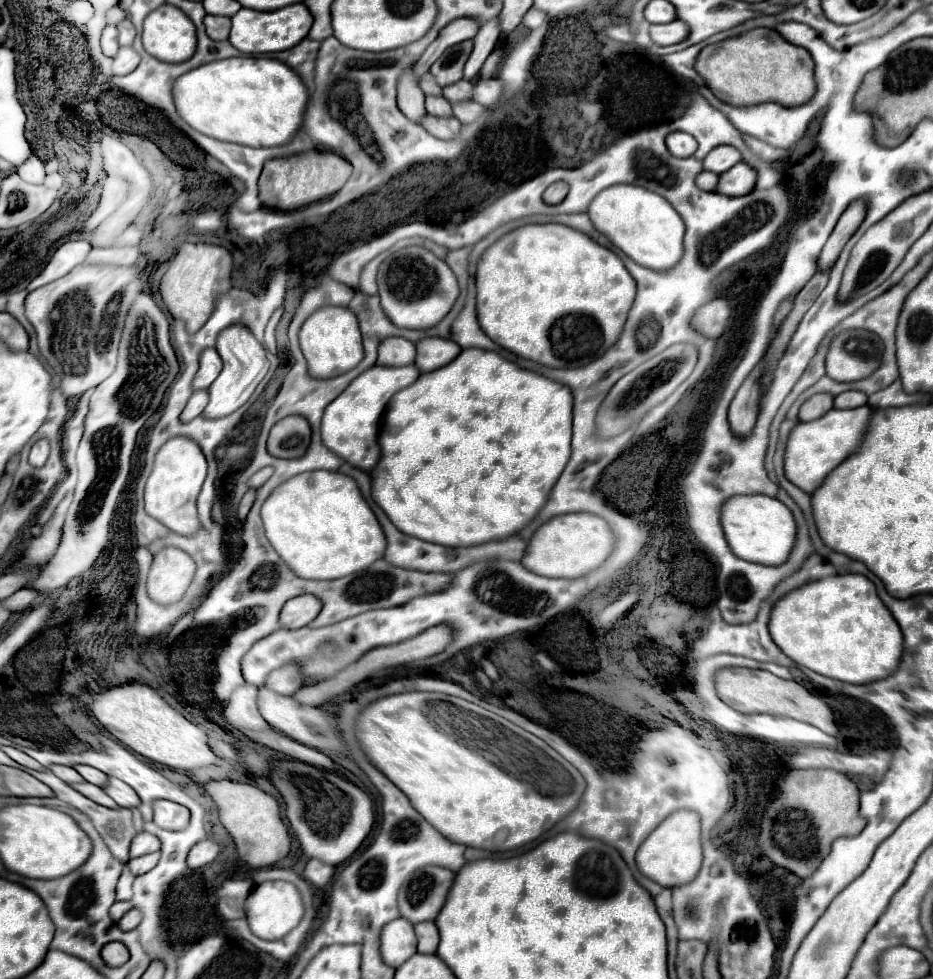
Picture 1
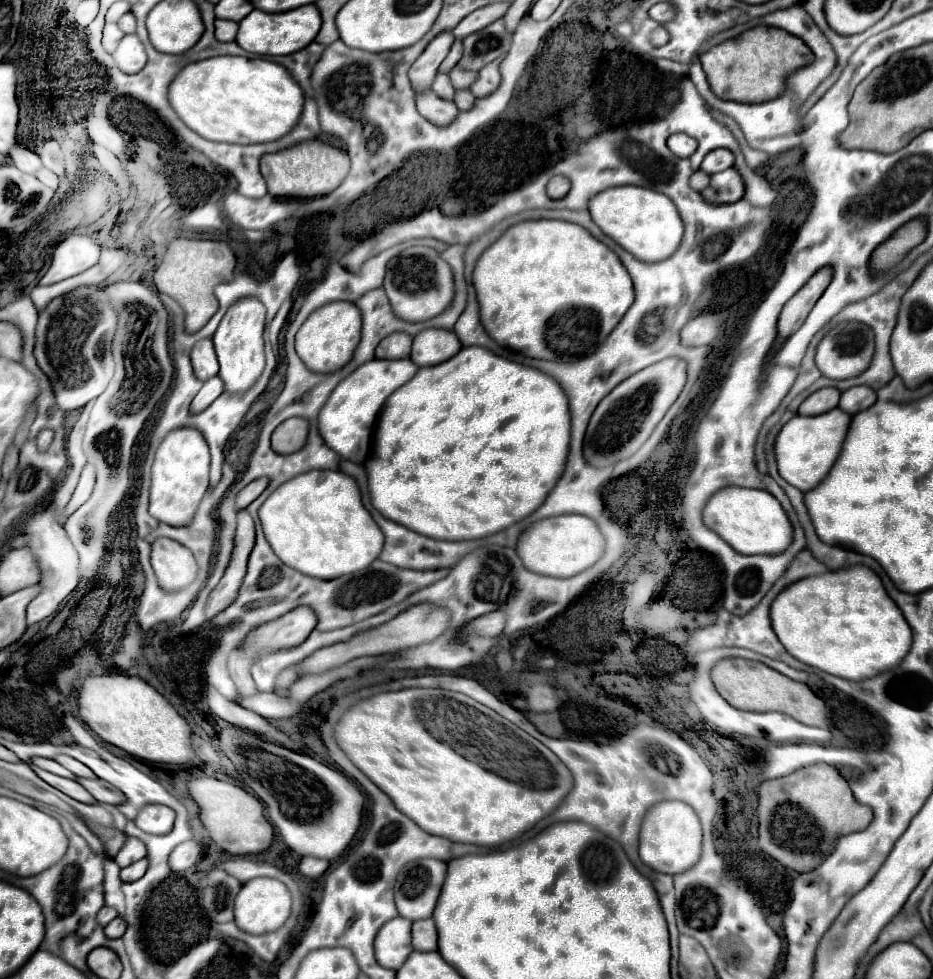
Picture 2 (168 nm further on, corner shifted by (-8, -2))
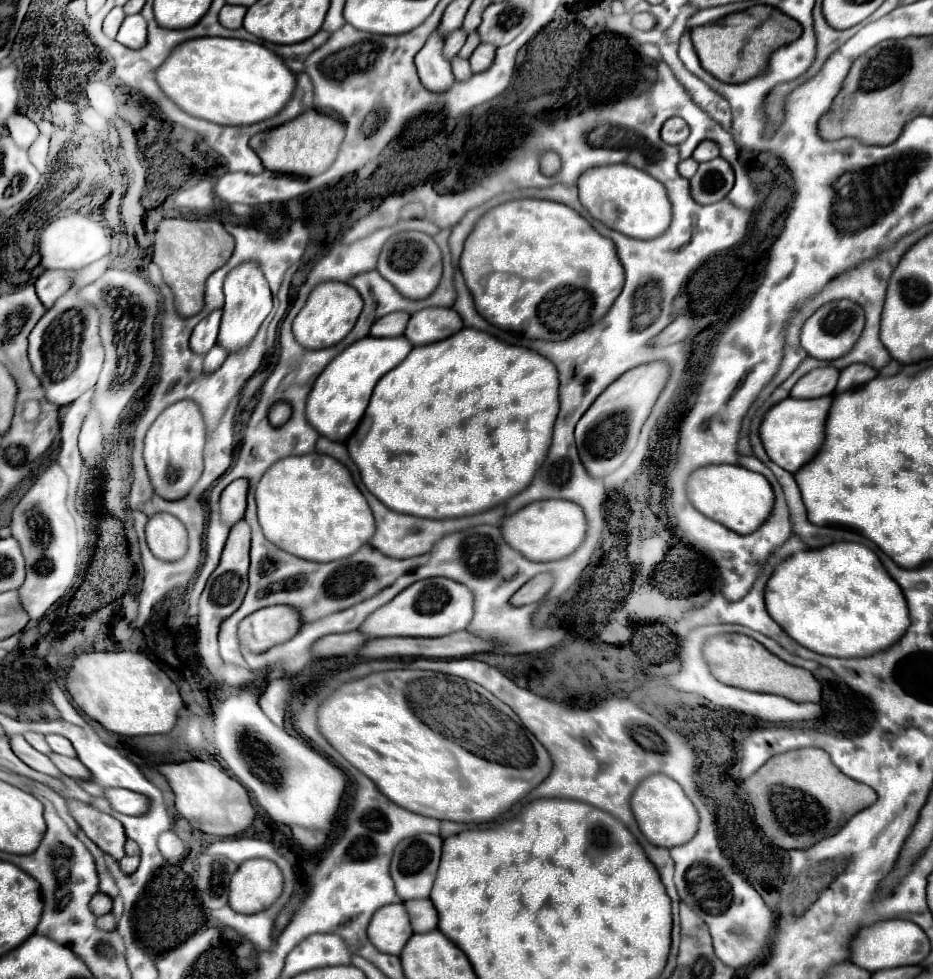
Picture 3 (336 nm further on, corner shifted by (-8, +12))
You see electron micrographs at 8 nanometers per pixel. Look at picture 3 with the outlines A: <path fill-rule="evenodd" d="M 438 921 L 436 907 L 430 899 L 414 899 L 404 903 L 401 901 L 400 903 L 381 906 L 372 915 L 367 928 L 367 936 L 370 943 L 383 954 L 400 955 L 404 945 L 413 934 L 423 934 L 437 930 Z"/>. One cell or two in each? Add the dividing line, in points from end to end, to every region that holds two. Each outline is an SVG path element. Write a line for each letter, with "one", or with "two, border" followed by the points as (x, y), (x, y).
A: two, border (403, 903), (404, 909), (408, 914), (411, 929), (415, 932)

